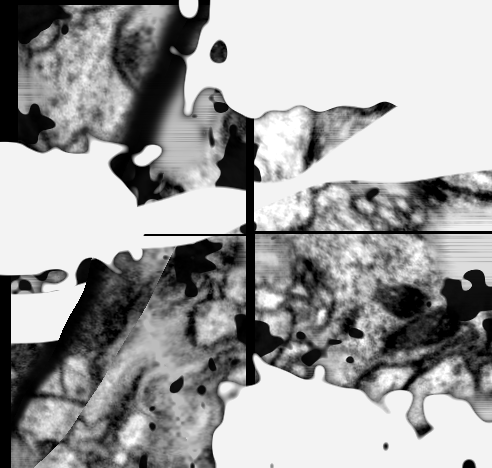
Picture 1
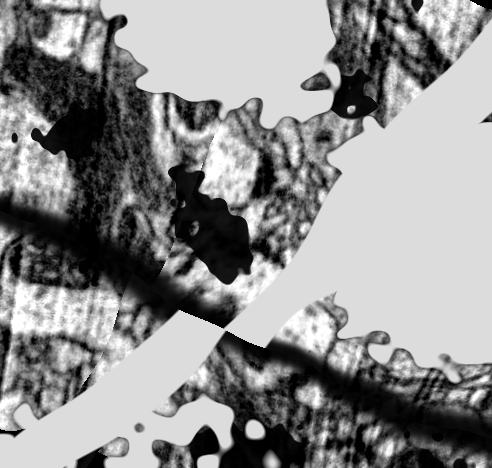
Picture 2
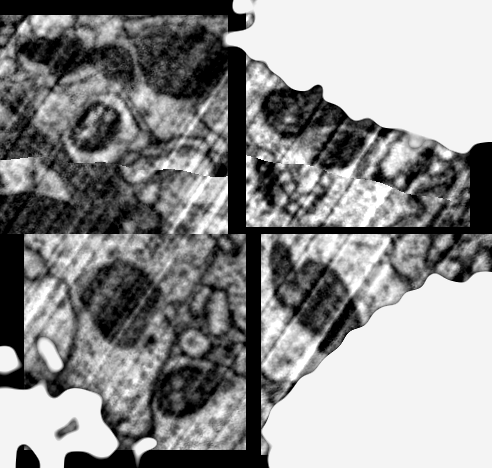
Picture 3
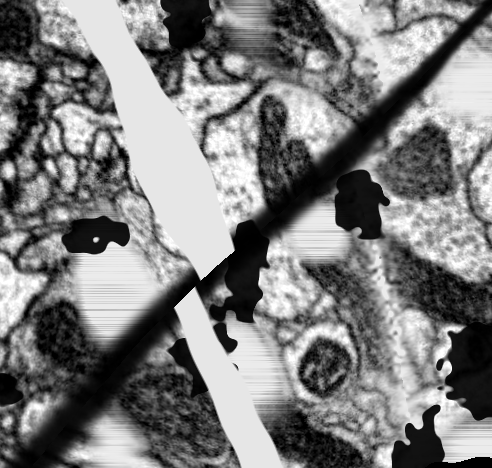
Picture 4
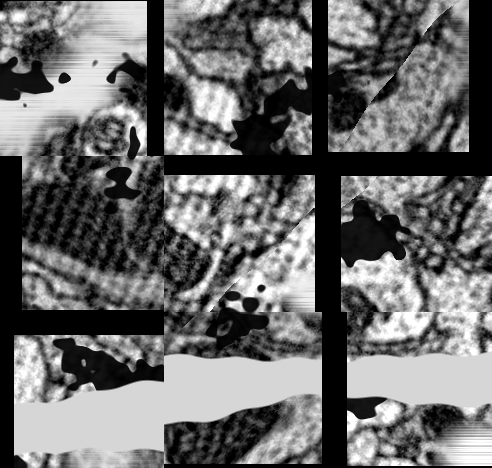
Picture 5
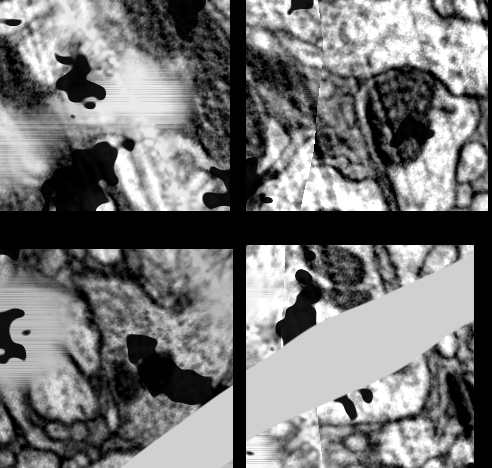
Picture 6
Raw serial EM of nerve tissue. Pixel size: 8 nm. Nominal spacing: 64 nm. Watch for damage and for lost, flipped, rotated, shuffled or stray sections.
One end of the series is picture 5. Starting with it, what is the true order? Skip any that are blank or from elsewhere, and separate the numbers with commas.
5, 6, 1, 2, 4, 3

